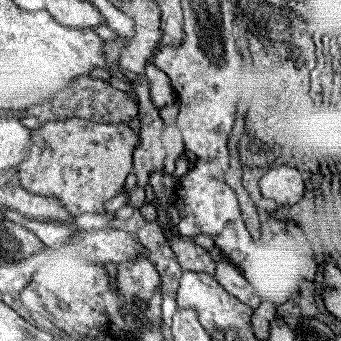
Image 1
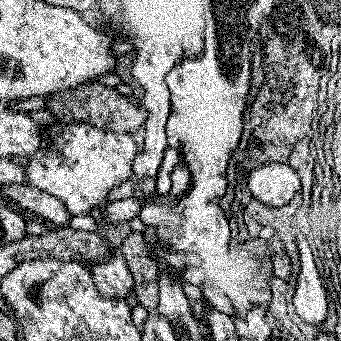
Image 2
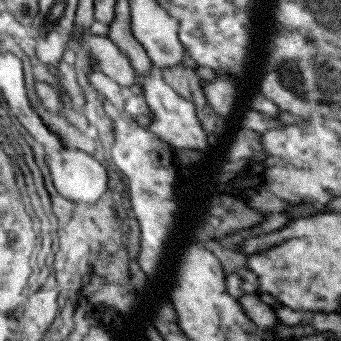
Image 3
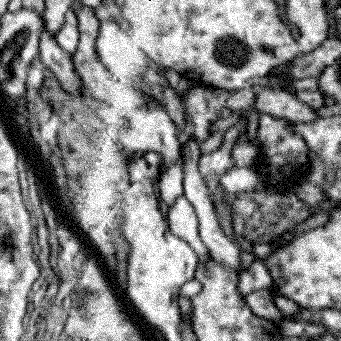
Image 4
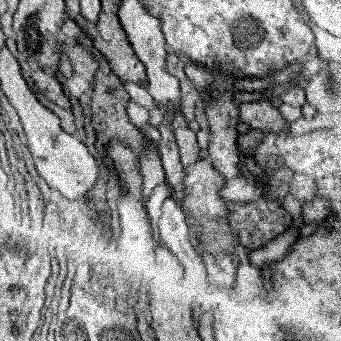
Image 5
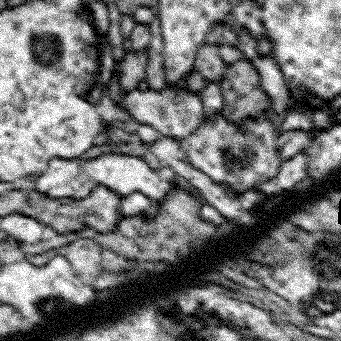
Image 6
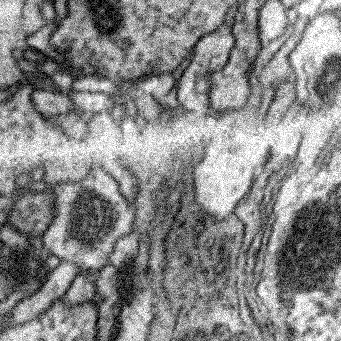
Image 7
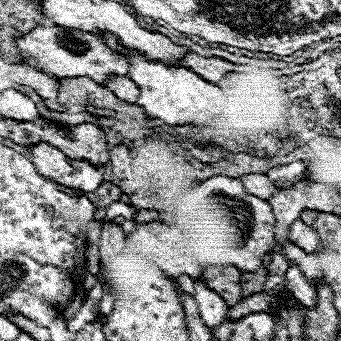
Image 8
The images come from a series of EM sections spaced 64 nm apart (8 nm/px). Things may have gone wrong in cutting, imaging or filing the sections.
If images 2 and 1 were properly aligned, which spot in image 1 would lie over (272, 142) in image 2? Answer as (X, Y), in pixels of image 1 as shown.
(268, 143)

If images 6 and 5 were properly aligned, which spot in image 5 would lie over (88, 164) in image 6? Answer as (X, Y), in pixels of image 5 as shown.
(165, 57)

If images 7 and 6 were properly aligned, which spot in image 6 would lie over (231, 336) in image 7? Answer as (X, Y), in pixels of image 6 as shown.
(313, 297)

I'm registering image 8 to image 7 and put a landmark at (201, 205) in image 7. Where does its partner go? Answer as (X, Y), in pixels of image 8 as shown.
(204, 112)

